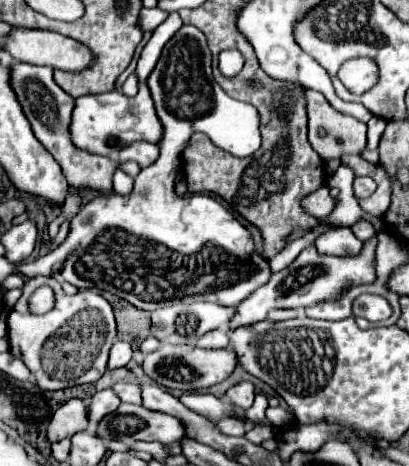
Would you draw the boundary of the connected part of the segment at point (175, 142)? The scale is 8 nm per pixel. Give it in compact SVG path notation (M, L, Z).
M181 26L177 34L165 44L159 62L147 78L147 86L151 90L157 114L163 124L159 160L149 168L141 170L139 178L135 178L133 194L101 194L91 202L83 204L71 220L71 232L67 240L35 262L17 264L17 272L29 278L39 274L55 276L57 280L63 278L75 284L77 288L93 286L111 292L141 310L157 310L173 302L197 300L215 302L219 306L237 306L271 278L269 262L255 252L251 232L237 218L233 218L229 208L225 208L221 202L207 194L177 196L173 188L177 178L177 166L181 166L181 152L193 132L207 130L207 136L225 152L235 156L249 156L261 144L259 114L251 104L229 98L213 80L211 52L207 48L205 34L195 26Z

